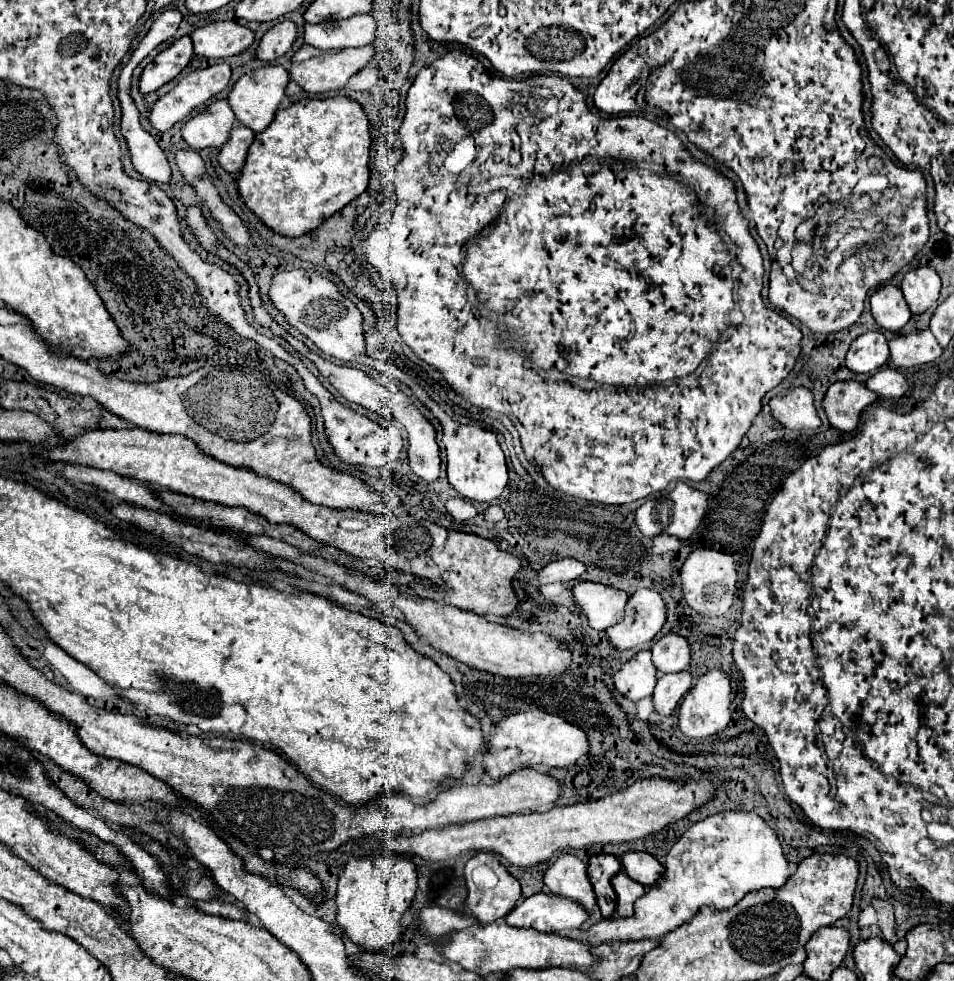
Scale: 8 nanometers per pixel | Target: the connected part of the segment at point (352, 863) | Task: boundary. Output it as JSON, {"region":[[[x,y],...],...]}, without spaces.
{"region":[[[364,857],[350,859],[344,873],[338,879],[336,889],[336,925],[344,931],[344,935],[356,943],[364,951],[384,951],[388,945],[404,939],[402,917],[412,907],[416,895],[416,867],[410,859],[402,857]]]}

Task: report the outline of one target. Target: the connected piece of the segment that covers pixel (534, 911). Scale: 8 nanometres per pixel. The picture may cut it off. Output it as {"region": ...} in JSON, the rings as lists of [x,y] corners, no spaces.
{"region":[[[536,893],[524,899],[504,917],[508,925],[532,927],[540,933],[574,931],[580,929],[586,919],[588,913],[578,903],[550,893]]]}

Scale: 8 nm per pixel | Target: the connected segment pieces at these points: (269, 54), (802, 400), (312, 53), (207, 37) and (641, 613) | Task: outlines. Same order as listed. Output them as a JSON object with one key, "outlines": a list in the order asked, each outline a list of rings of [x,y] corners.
{"outlines":[[[[284,19],[264,33],[256,49],[256,57],[262,61],[274,61],[292,47],[294,39],[296,39],[296,23]]],[[[792,387],[784,395],[770,399],[772,415],[786,429],[816,429],[820,427],[820,417],[814,407],[812,393],[806,387]]],[[[302,45],[292,57],[290,79],[296,81],[308,93],[324,93],[332,89],[342,89],[362,67],[368,65],[374,53],[376,51],[372,45],[358,47],[358,49],[338,49],[338,51],[320,51],[318,47]]],[[[216,21],[196,29],[192,35],[194,53],[202,57],[232,57],[254,43],[254,31],[236,21]]],[[[640,589],[628,601],[624,621],[606,629],[606,635],[614,649],[634,649],[652,641],[664,623],[666,603],[662,595],[654,589]]]]}

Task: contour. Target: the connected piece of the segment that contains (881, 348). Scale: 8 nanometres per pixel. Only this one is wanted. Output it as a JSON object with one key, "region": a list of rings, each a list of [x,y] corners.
{"region":[[[872,331],[852,341],[846,355],[846,367],[852,373],[872,373],[878,371],[886,363],[886,359],[888,359],[886,337],[880,331]]]}

